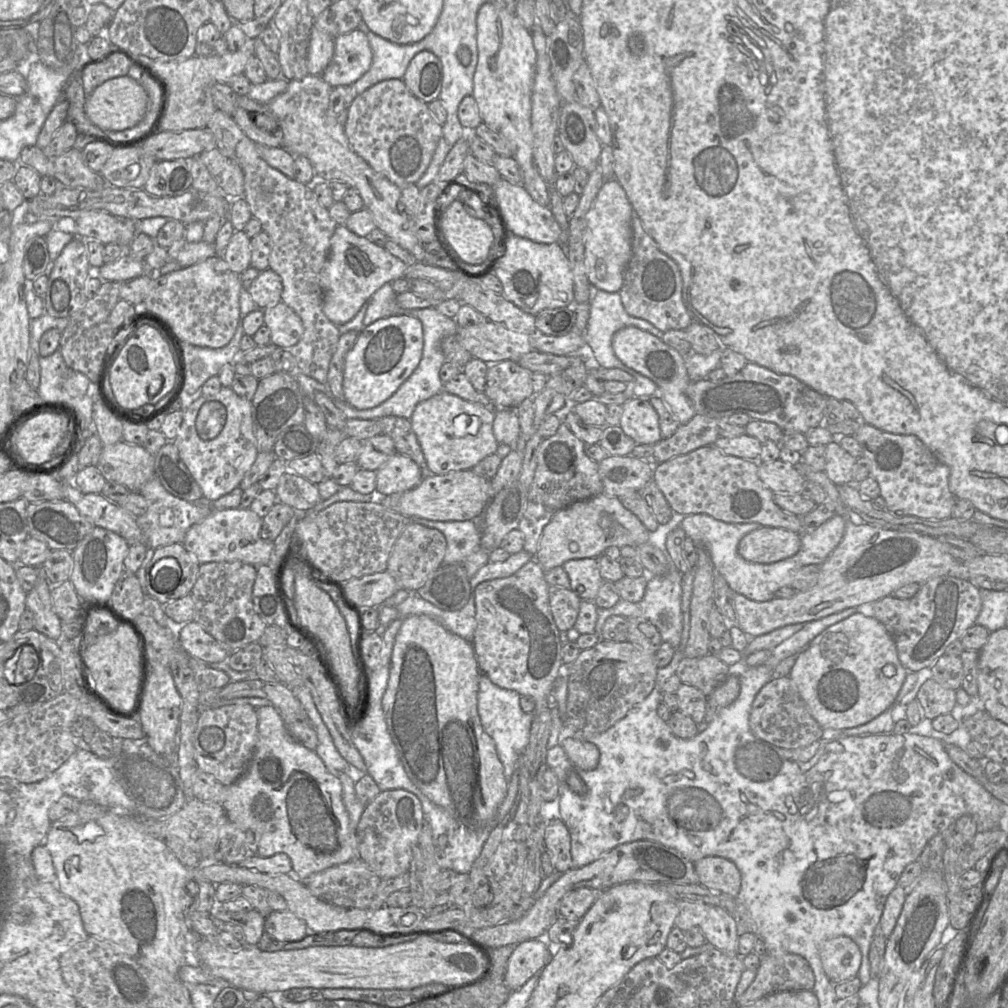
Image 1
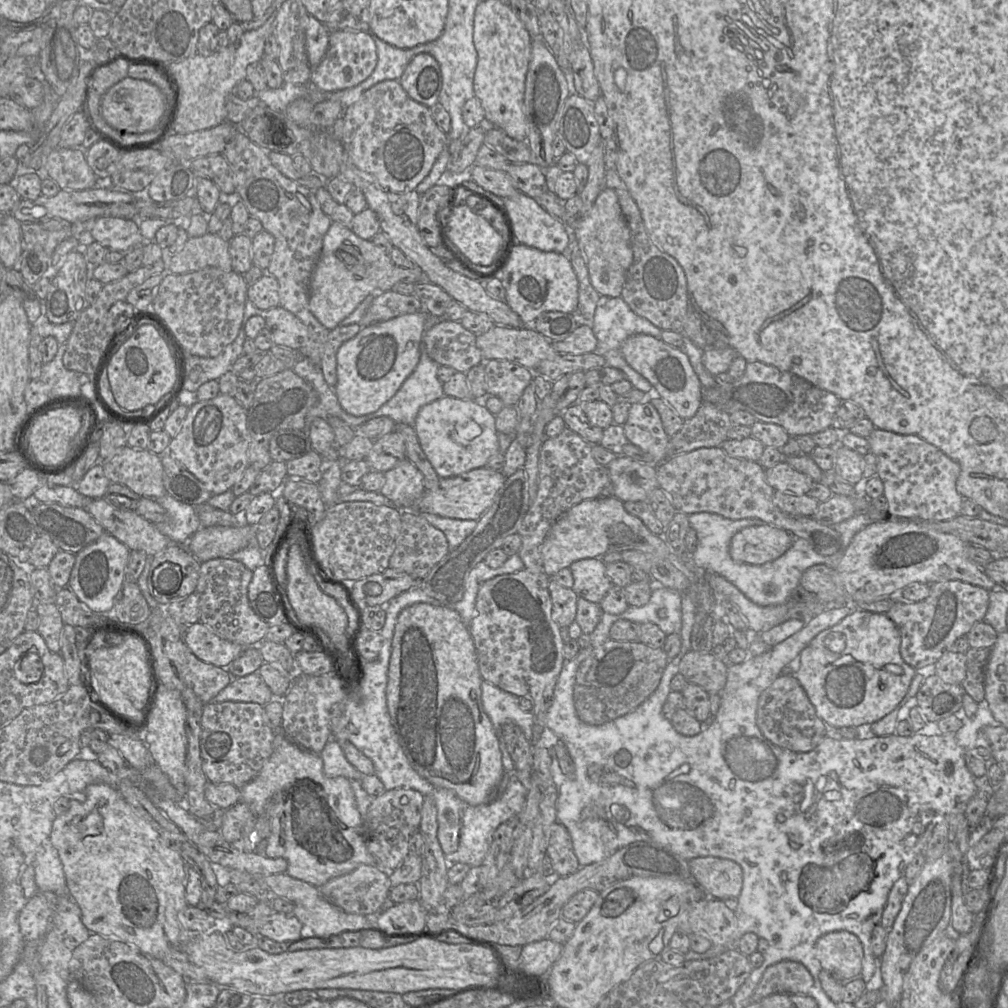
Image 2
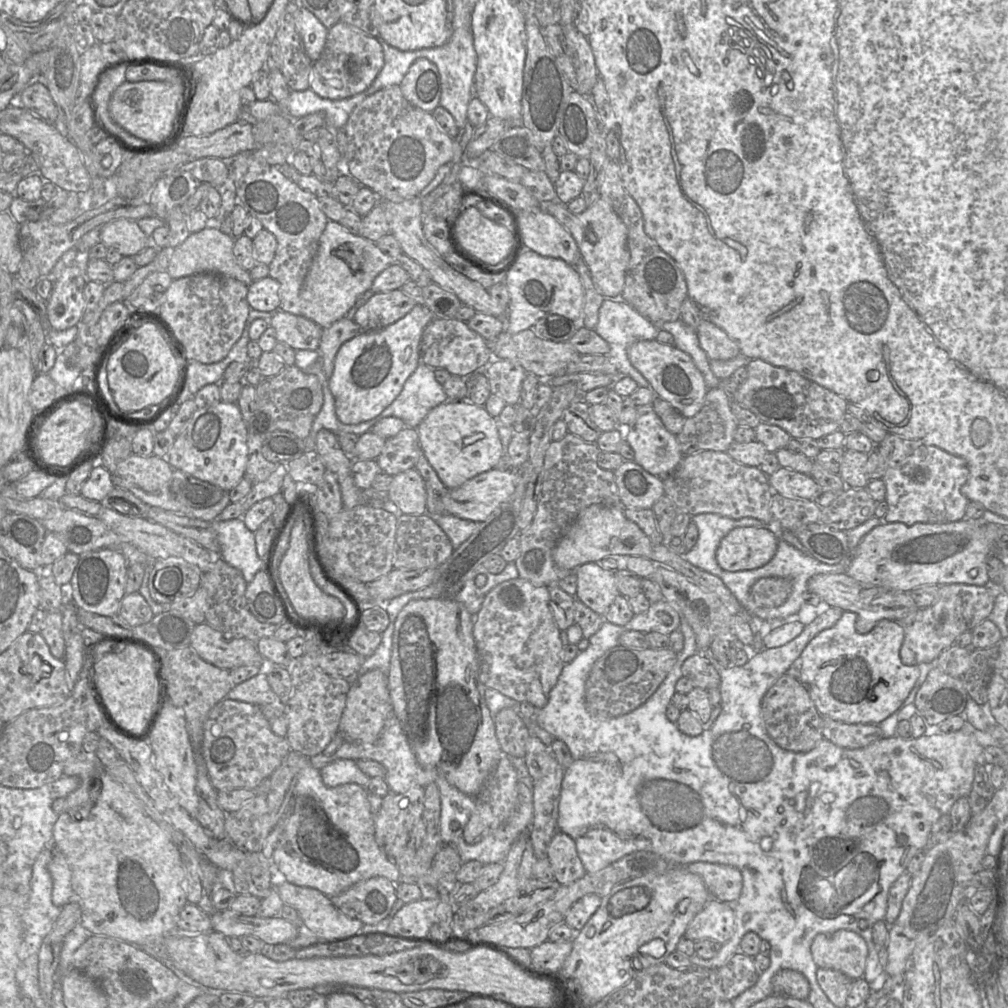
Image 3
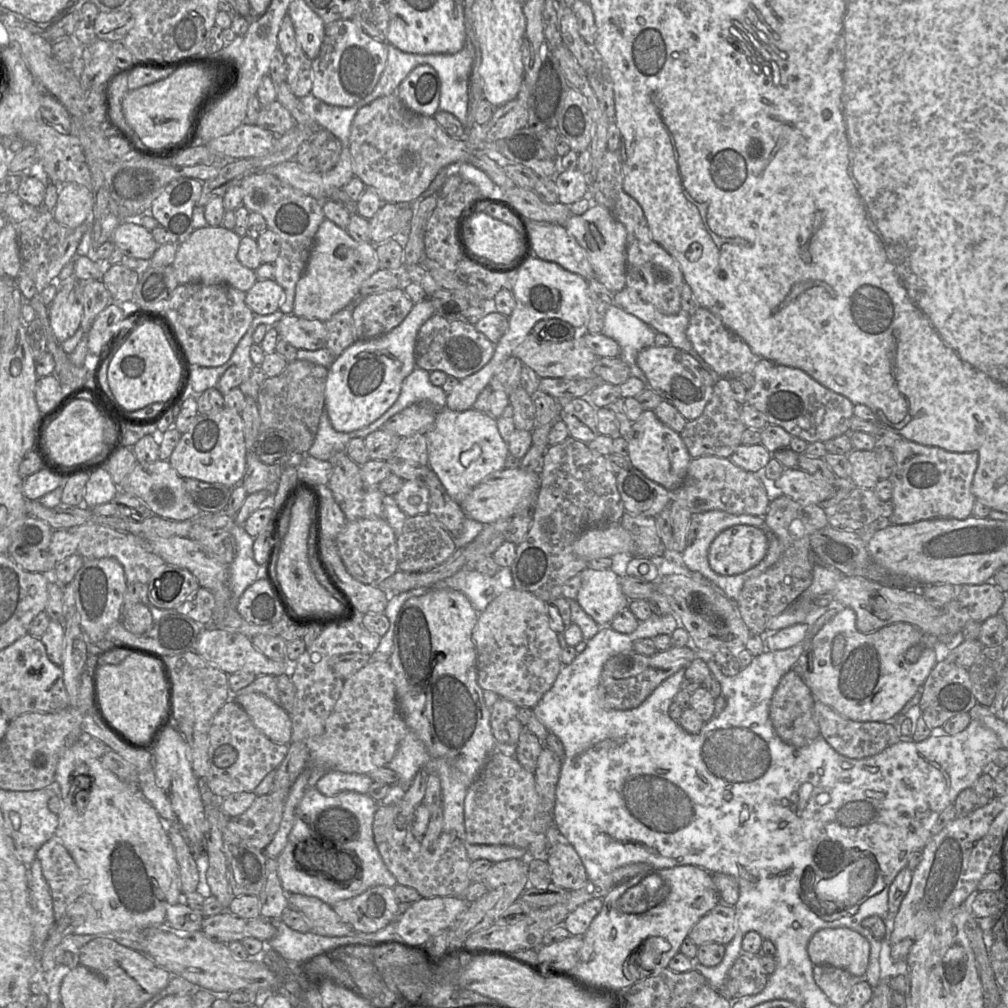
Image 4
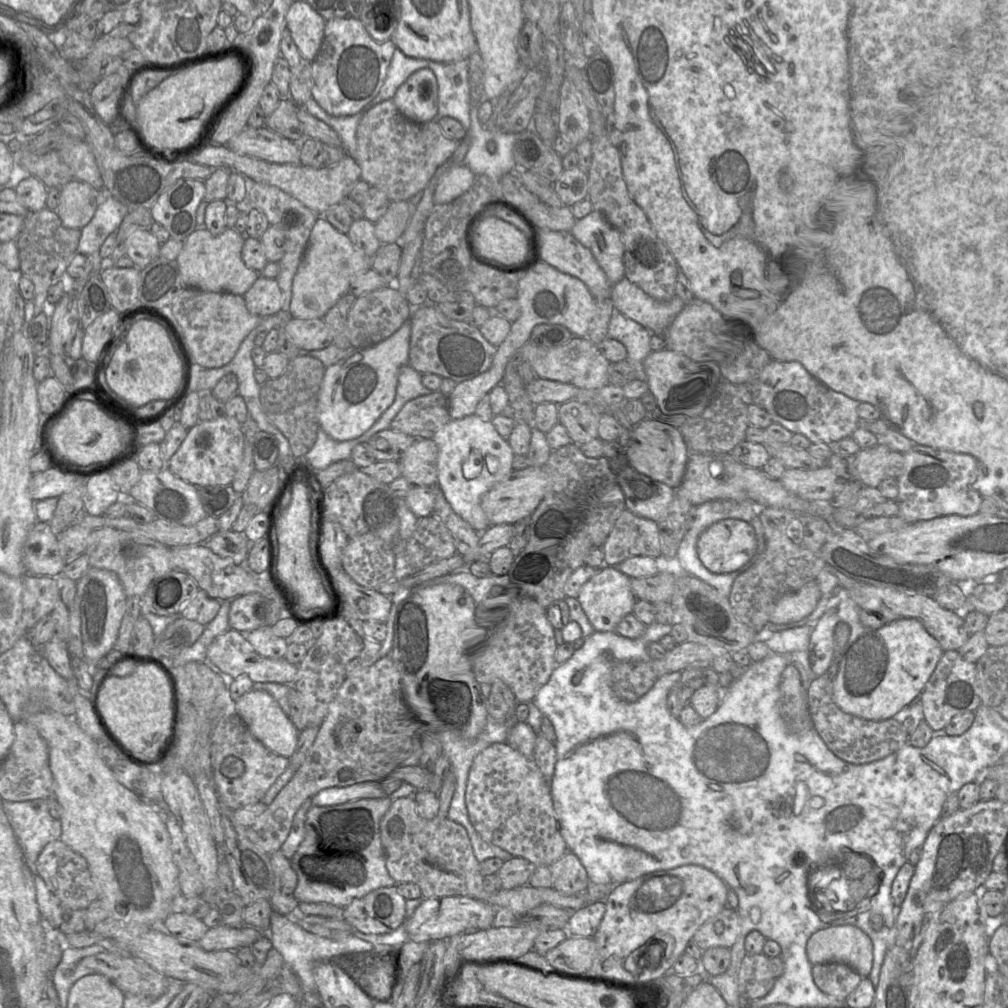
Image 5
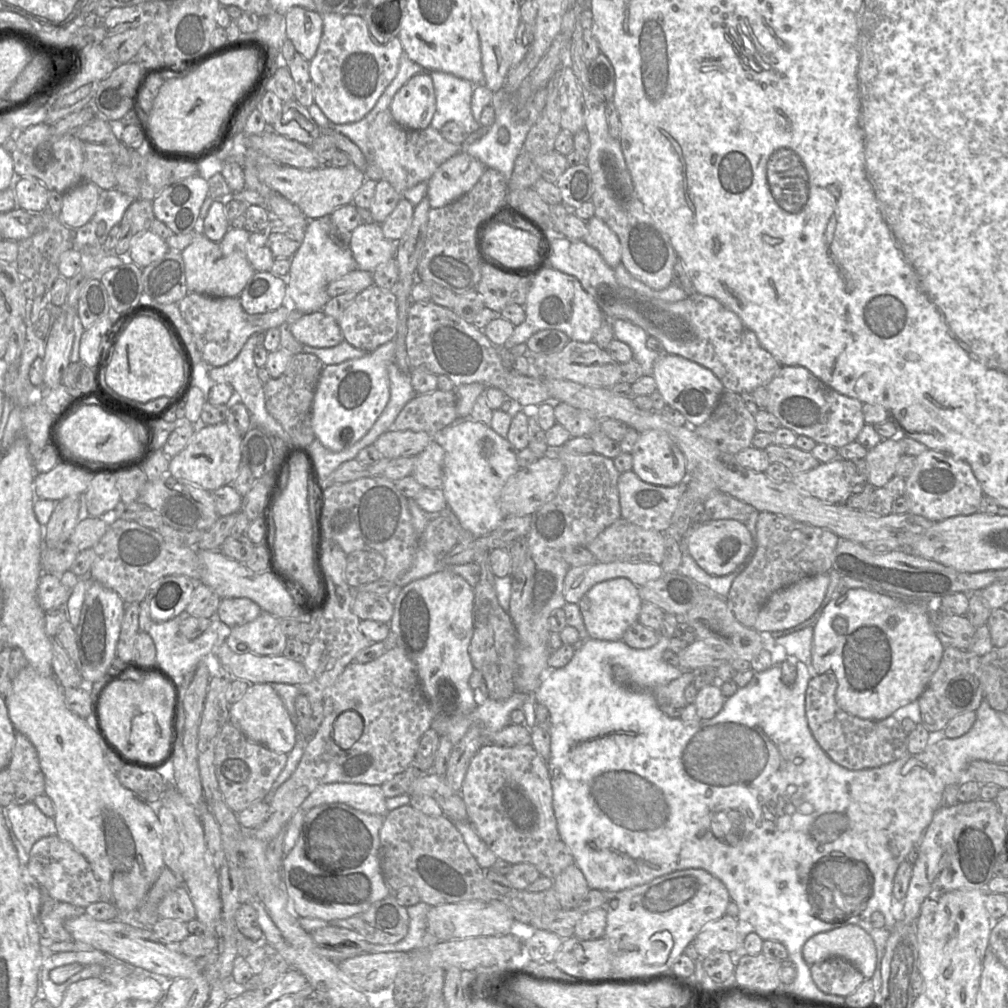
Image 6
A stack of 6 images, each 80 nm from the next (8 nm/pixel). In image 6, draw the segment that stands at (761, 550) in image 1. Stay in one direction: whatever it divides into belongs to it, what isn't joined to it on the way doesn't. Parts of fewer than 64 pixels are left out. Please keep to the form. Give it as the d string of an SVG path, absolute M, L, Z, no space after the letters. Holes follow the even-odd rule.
M721 519L695 523L682 538L684 547L696 563L708 574L725 576L732 573L747 557L751 548L751 535L744 523L734 519Z

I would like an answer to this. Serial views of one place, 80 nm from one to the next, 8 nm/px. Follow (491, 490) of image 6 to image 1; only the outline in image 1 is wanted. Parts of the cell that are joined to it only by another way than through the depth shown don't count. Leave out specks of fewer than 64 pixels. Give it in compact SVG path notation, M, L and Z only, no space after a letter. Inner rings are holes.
M444 390L417 404L409 420L426 460L428 473L443 475L470 470L488 455L496 453L498 442L493 434L494 417L491 407L466 401Z

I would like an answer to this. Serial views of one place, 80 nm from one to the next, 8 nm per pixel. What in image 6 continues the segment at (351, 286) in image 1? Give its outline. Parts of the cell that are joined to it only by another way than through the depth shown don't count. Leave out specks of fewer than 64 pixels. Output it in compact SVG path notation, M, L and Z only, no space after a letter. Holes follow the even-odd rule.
M329 217L308 221L304 240L290 259L291 268L286 279L287 301L290 303L291 309L297 309L303 314L322 311L331 299L327 293L328 285L332 281L358 269L349 248L345 243L334 240L333 232L334 226Z

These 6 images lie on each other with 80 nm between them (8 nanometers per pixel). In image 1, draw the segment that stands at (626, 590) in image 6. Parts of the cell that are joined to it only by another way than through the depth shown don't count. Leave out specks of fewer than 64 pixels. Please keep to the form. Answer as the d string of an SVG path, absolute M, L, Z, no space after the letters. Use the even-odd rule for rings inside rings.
M596 558L571 559L563 564L570 579L570 589L581 600L594 601L604 582Z

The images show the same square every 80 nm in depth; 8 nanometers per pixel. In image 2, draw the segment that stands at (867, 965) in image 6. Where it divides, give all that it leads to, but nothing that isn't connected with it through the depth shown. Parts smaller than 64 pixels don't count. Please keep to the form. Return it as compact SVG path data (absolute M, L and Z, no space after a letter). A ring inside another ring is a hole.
M834 931L821 936L815 944L816 957L823 970L846 982L860 976L863 947L848 931Z

